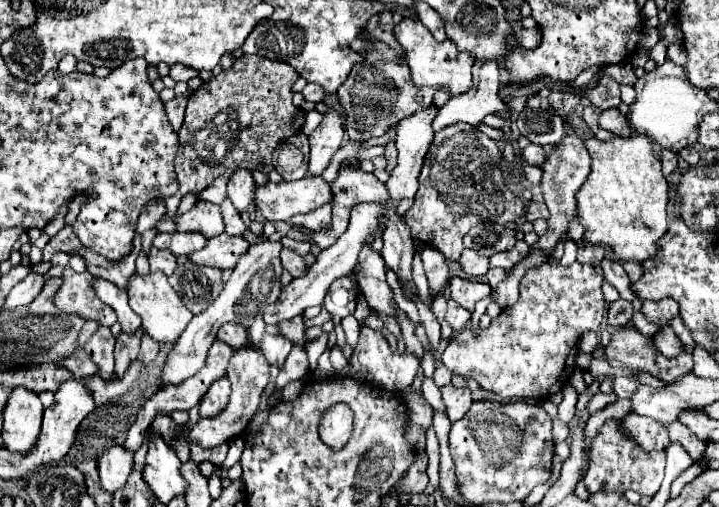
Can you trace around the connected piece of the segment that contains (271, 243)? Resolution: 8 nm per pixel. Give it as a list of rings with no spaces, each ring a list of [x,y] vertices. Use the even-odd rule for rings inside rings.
[[[265,240],[265,242],[253,244],[249,248],[249,254],[245,254],[245,258],[241,258],[241,262],[237,262],[237,266],[231,274],[231,280],[223,288],[223,294],[217,300],[213,300],[207,310],[193,316],[189,326],[183,330],[179,342],[167,354],[157,388],[165,388],[169,384],[181,384],[183,380],[197,374],[205,364],[207,350],[215,342],[217,330],[223,324],[237,322],[237,324],[243,324],[245,328],[249,328],[253,324],[255,316],[261,314],[267,304],[273,304],[277,300],[277,294],[281,292],[279,276],[283,270],[280,258],[281,250],[283,250],[283,244],[277,240]]]

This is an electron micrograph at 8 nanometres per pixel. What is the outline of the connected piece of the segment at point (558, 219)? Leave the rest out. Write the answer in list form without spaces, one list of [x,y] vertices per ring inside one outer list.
[[[569,132],[569,134],[559,142],[557,150],[551,152],[551,154],[547,156],[545,164],[543,164],[541,188],[543,188],[545,204],[547,204],[551,216],[549,216],[549,220],[547,220],[547,222],[549,222],[547,234],[541,236],[539,242],[537,242],[531,250],[539,248],[539,250],[543,250],[543,252],[547,252],[547,254],[553,252],[553,248],[555,248],[555,244],[559,242],[561,234],[567,232],[569,220],[577,214],[577,200],[575,200],[575,194],[577,194],[577,190],[581,188],[581,184],[587,180],[589,170],[591,170],[591,156],[589,156],[585,144],[577,138],[577,134]]]

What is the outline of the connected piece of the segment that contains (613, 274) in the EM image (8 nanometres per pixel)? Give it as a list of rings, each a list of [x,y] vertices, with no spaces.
[[[605,258],[605,262],[601,262],[601,268],[603,268],[603,272],[605,272],[605,280],[607,280],[611,286],[617,288],[617,292],[621,294],[623,300],[629,300],[629,302],[637,300],[637,294],[635,294],[635,290],[631,288],[631,282],[629,282],[629,278],[627,278],[627,272],[623,270],[623,266],[621,266],[619,262],[613,262],[613,260],[607,260],[607,258]]]

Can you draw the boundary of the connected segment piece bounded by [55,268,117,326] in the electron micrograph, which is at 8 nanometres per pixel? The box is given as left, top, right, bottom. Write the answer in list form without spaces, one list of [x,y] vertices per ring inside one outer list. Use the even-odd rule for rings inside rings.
[[[71,268],[63,272],[63,284],[55,294],[55,304],[69,314],[81,314],[87,320],[99,320],[103,326],[113,326],[117,322],[115,310],[111,310],[95,292],[95,276],[87,272],[77,274]]]

